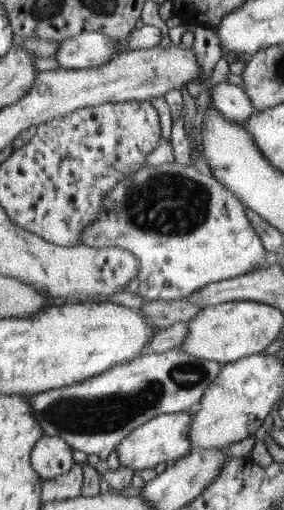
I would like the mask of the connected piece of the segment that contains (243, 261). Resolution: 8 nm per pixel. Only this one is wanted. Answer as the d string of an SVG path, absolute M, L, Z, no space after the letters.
M177 162L146 165L115 183L101 202L96 220L80 233L78 244L95 249L122 249L139 260L138 276L126 284L125 292L138 294L146 301L184 300L192 292L213 282L251 273L255 262L266 259L264 245L247 219L244 206L235 194L208 171Z

